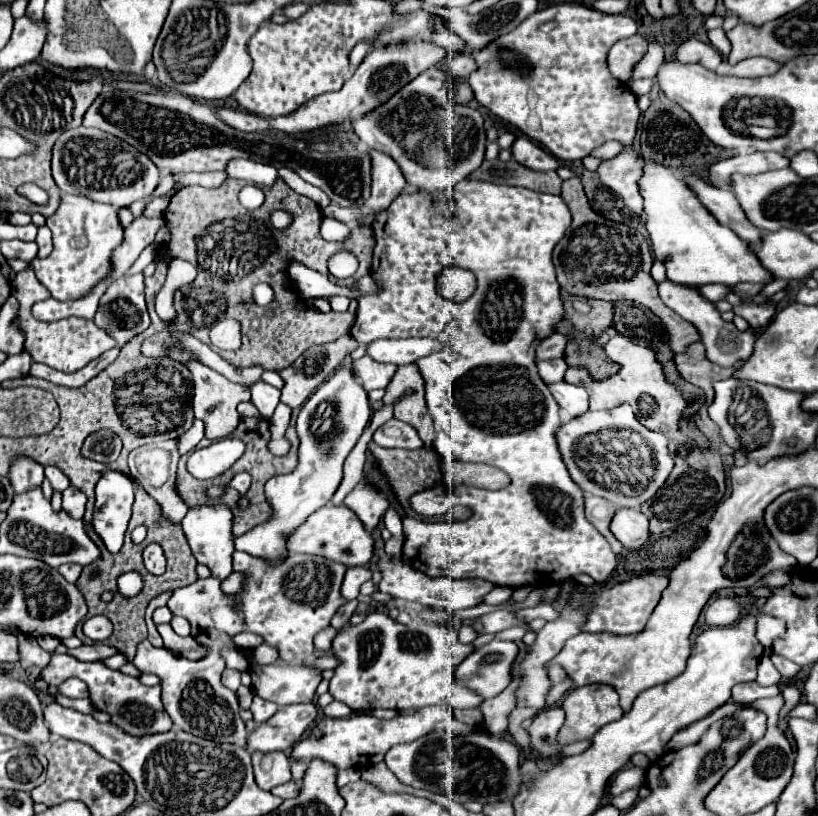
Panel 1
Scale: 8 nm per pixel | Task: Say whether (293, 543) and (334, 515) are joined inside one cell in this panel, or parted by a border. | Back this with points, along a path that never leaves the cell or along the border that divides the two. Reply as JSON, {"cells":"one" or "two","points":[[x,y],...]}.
{"cells":"one","points":[[317,528]]}

